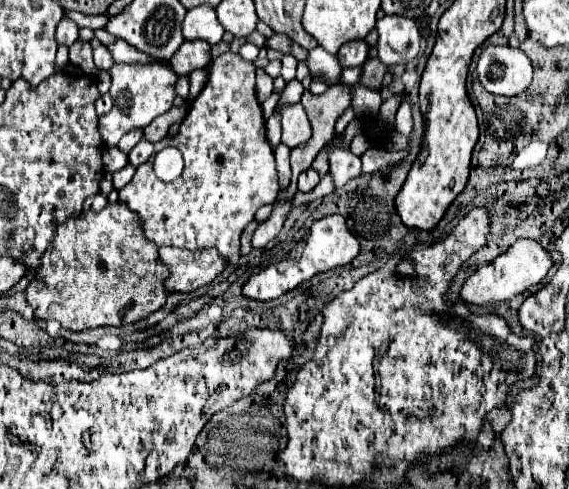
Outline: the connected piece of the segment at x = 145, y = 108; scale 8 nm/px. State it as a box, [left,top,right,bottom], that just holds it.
[100,63,178,145]

